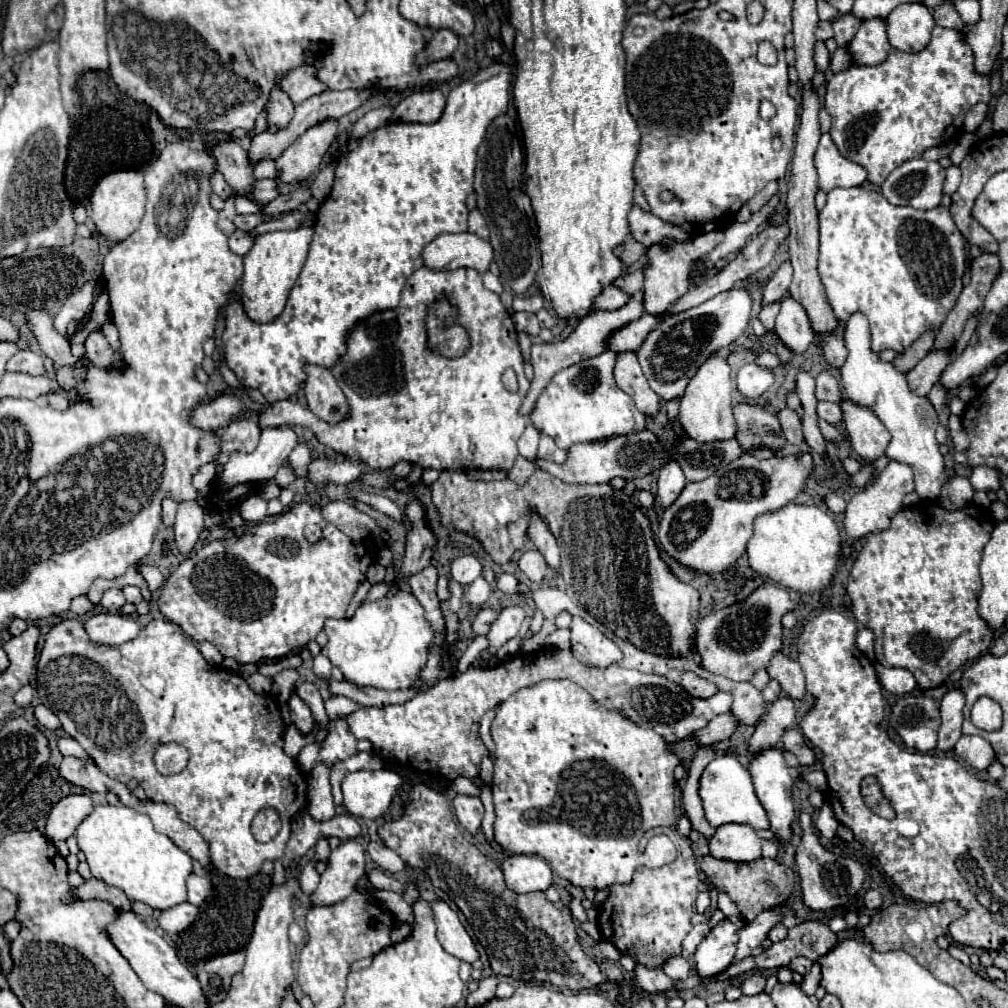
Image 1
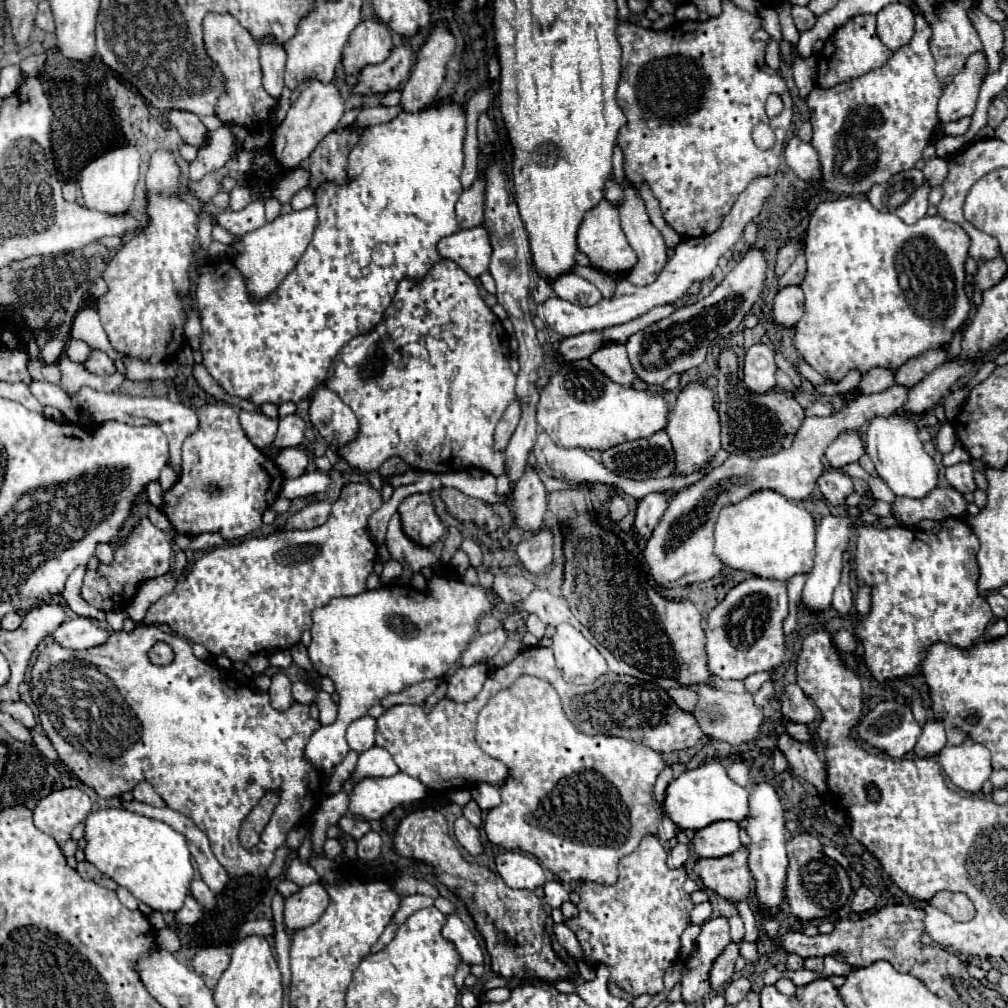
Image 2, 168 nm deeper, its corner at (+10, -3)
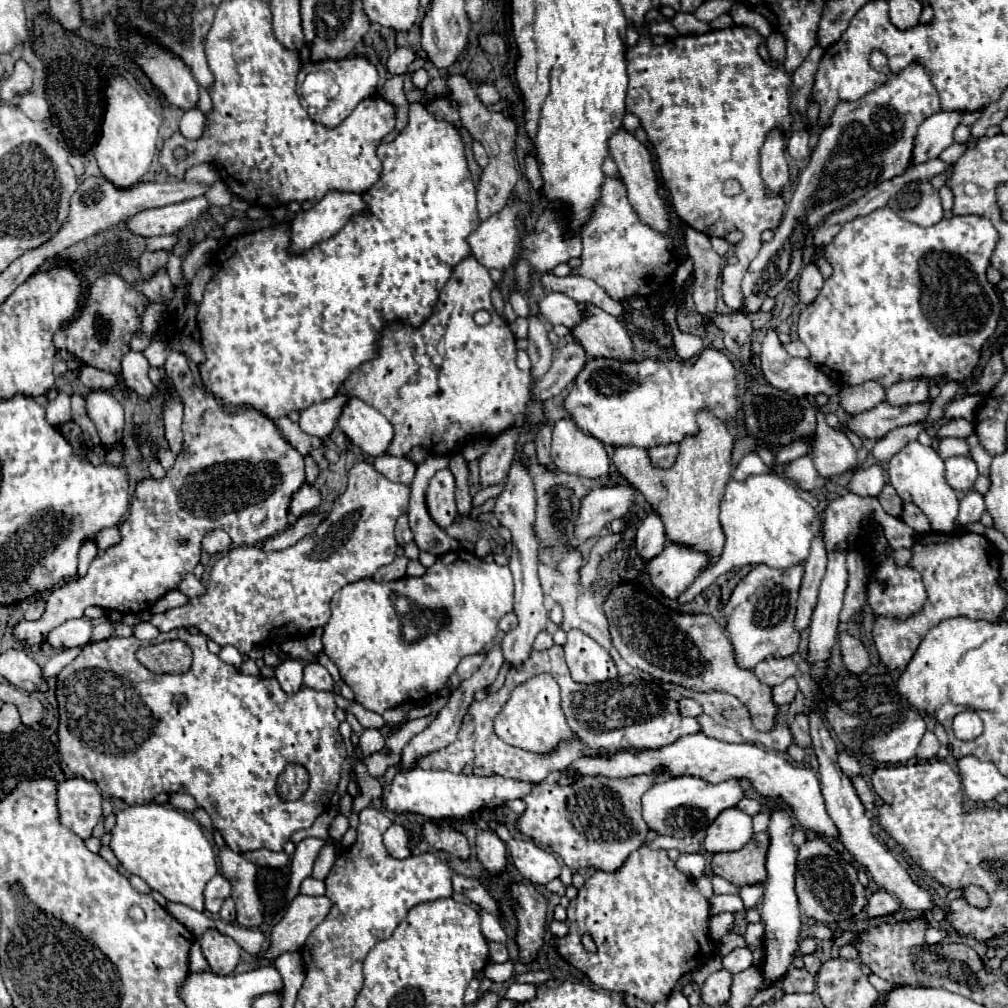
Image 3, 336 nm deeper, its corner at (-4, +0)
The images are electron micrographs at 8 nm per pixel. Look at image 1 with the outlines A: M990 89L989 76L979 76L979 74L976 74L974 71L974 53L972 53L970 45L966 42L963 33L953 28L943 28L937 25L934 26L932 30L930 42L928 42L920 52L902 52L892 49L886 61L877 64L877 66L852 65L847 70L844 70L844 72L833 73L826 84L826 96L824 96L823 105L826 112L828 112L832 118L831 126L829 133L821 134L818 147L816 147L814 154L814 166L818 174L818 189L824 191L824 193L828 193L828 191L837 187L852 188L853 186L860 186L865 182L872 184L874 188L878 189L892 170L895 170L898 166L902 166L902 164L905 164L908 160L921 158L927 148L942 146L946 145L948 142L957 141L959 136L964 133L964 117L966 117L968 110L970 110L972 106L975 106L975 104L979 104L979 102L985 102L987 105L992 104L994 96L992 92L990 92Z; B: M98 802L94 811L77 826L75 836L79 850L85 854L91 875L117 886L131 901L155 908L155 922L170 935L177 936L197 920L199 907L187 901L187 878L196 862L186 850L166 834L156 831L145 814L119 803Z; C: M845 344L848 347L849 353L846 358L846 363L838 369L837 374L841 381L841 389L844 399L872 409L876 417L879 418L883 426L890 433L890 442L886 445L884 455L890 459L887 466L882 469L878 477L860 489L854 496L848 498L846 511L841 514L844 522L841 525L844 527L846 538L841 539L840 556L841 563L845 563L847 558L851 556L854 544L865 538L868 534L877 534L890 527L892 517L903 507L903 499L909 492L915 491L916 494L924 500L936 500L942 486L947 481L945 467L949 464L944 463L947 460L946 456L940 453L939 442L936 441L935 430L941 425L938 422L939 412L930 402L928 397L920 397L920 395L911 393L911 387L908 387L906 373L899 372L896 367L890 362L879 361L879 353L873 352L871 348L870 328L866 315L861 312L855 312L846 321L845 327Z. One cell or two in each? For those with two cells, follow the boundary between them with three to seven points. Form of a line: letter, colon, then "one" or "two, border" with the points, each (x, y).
A: two, border (829, 132), (835, 147), (846, 158), (857, 163), (865, 171), (866, 181)
B: two, border (187, 901), (182, 901), (157, 912)
C: two, border (890, 461), (900, 461), (911, 468), (914, 490)

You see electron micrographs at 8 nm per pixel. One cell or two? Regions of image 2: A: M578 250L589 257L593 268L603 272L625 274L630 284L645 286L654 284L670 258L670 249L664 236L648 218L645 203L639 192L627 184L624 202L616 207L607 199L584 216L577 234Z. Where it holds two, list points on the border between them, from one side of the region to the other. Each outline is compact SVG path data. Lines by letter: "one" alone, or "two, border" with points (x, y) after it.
A: two, border (617, 207), (621, 230), (636, 255), (635, 263), (626, 274)

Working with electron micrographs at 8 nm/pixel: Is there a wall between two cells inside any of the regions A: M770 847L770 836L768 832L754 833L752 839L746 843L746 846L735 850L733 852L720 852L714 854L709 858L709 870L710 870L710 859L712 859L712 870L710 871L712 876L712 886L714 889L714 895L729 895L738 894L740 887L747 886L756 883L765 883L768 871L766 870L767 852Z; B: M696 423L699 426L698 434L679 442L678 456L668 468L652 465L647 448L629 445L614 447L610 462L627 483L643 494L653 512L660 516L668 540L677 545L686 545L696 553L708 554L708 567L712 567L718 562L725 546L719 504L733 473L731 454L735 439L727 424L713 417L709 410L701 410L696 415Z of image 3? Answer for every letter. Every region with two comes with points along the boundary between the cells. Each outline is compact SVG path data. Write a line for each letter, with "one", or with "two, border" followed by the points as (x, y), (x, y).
A: two, border (712, 875), (720, 875), (739, 887)
B: one

